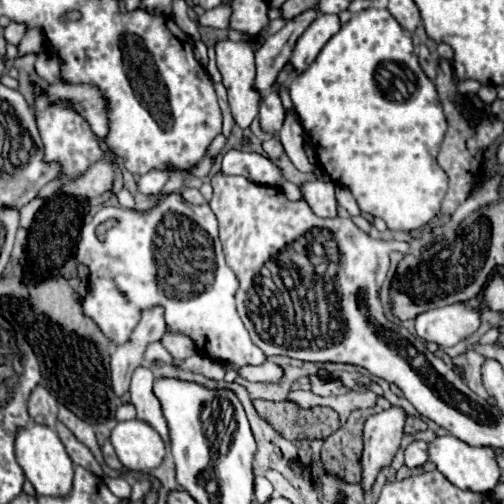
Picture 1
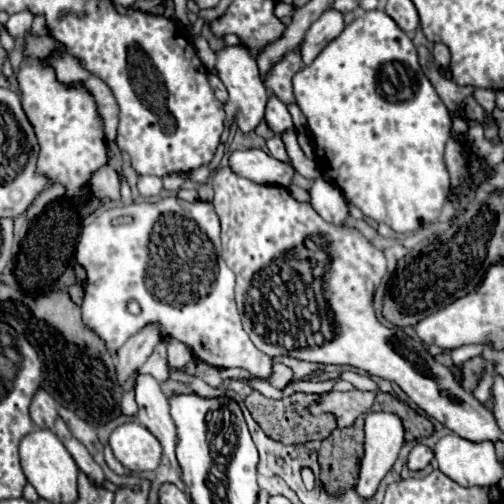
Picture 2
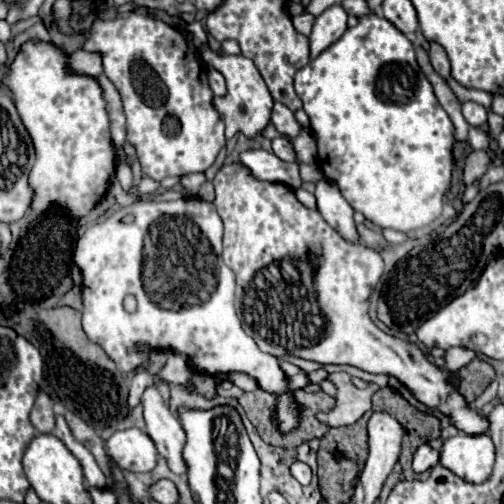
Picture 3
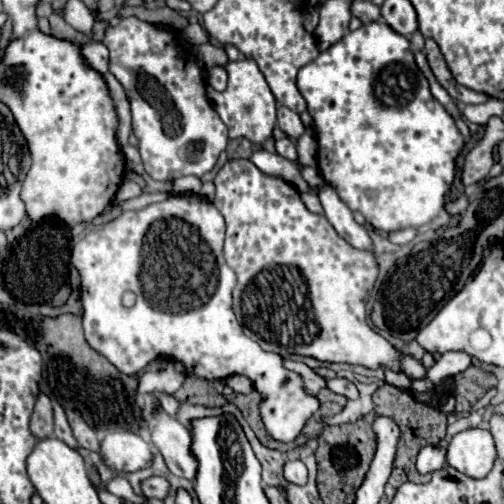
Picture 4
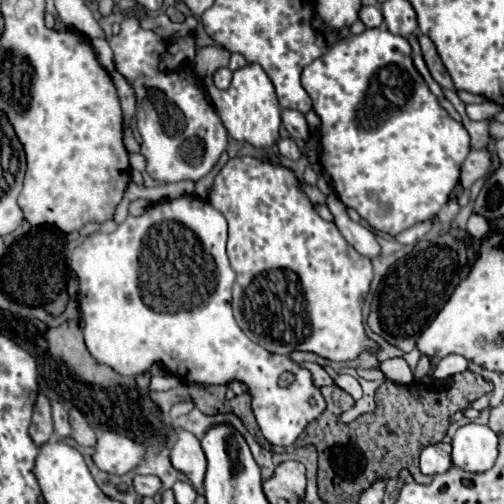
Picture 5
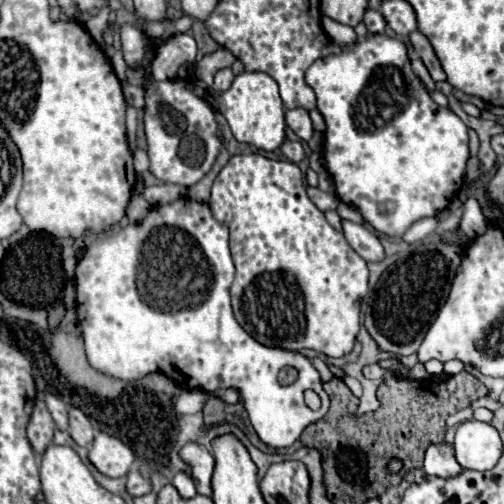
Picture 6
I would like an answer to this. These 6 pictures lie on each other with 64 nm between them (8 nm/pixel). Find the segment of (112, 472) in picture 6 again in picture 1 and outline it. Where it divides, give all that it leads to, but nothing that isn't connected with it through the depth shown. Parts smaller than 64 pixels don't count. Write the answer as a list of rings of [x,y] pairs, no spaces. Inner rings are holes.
[[[138,418],[116,424],[110,440],[120,462],[134,472],[148,472],[160,466],[168,452],[160,434]]]

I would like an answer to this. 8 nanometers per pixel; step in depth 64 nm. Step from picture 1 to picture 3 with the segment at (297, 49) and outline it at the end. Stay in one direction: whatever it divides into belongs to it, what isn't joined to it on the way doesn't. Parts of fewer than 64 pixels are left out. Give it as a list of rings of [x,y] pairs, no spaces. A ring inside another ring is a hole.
[[[340,4],[324,10],[314,26],[312,26],[312,32],[308,36],[310,40],[310,58],[316,58],[322,50],[326,50],[330,44],[334,44],[344,32],[346,32],[346,12]]]

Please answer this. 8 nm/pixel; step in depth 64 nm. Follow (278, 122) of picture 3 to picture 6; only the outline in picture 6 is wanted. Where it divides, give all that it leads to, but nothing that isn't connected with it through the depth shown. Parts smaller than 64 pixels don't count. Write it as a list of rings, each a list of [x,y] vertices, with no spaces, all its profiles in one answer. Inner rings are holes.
[[[294,108],[294,110],[286,110],[286,126],[304,142],[310,140],[312,136],[312,122],[306,110],[302,108]]]

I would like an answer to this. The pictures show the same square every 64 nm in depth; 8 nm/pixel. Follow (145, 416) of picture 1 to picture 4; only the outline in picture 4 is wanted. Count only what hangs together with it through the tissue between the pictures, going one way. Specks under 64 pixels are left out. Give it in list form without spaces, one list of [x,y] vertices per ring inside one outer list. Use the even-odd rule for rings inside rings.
[[[160,406],[154,408],[154,420],[156,424],[152,428],[152,444],[156,444],[156,448],[164,456],[168,470],[176,476],[194,480],[198,464],[190,452],[190,430],[176,418],[168,416]]]

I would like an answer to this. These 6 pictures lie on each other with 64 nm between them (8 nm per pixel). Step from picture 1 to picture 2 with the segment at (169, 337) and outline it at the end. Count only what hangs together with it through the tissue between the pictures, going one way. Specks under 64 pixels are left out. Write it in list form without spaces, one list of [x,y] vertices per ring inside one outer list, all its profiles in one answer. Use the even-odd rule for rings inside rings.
[[[166,338],[164,344],[166,344],[166,350],[168,350],[168,360],[176,370],[186,366],[188,360],[192,358],[192,350],[186,344],[180,344],[178,340],[172,340],[172,338]]]

